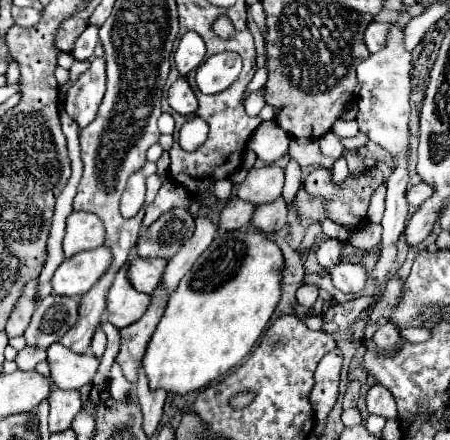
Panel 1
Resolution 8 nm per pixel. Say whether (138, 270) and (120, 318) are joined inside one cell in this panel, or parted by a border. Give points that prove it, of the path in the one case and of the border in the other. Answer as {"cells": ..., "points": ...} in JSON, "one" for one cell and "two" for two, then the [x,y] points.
{"cells":"two","points":[[128,264],[127,277],[130,281],[130,284],[132,284],[132,286],[138,292],[149,295]]}

